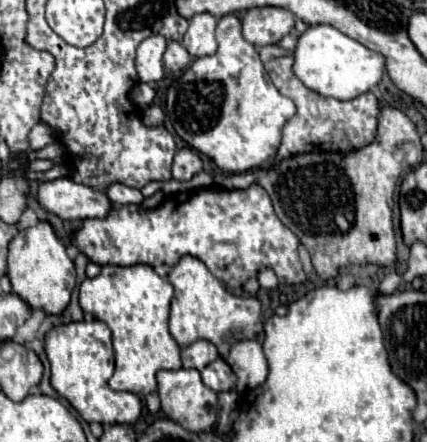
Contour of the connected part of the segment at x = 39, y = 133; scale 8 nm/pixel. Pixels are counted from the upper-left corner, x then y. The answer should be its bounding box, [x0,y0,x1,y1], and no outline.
[28,123,56,149]

